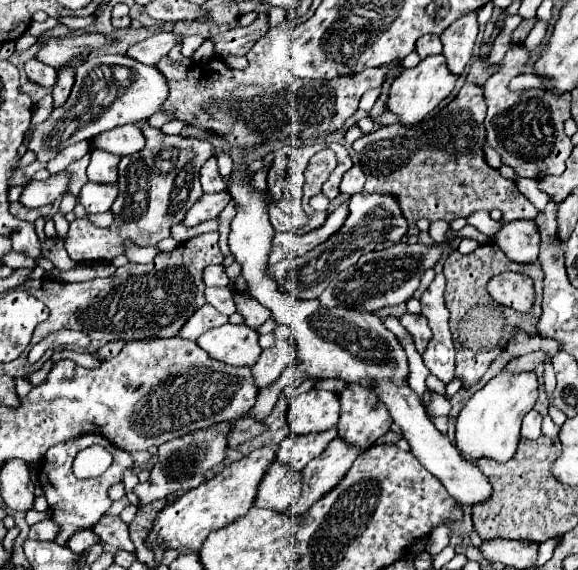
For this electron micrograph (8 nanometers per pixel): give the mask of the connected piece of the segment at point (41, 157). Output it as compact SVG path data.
M126 55L94 57L76 67L76 83L66 103L62 107L54 107L44 123L34 125L24 133L26 147L36 155L36 161L48 163L70 143L94 139L114 127L148 119L160 109L166 93L166 79L162 73L158 73L156 67L130 61Z

